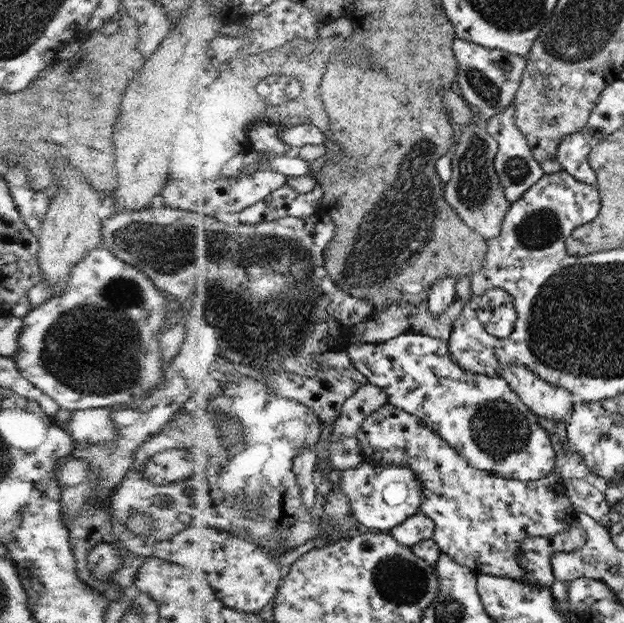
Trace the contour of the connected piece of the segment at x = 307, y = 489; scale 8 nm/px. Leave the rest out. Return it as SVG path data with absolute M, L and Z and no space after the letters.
M309 446L295 458L294 471L298 474L298 483L302 484L303 501L308 509L313 509L317 503L317 485L315 471L318 470L319 455Z

